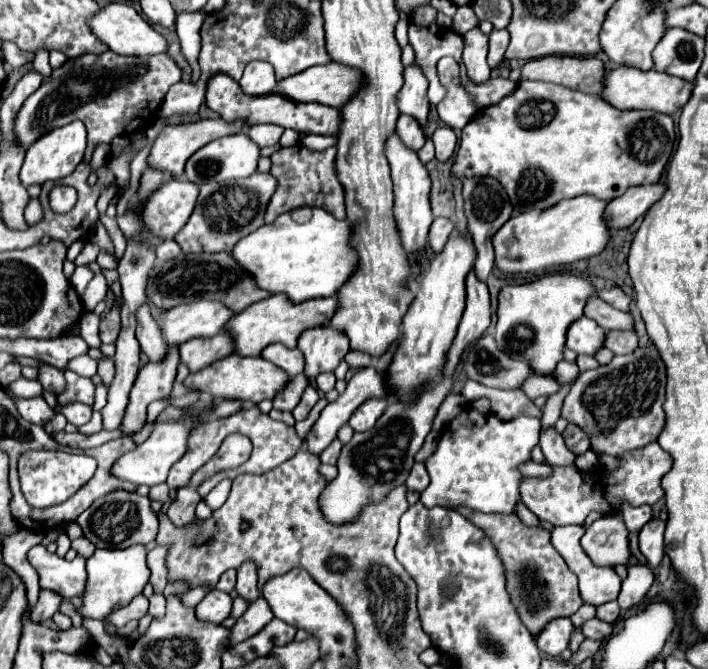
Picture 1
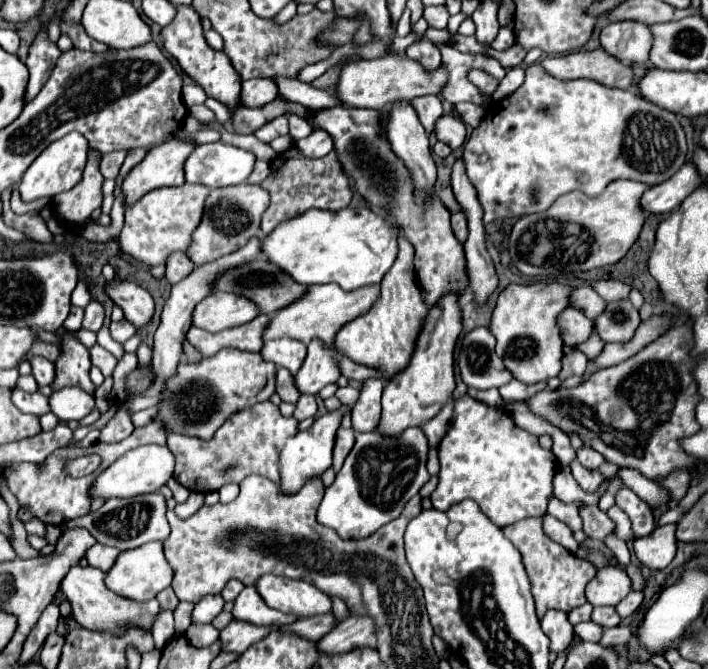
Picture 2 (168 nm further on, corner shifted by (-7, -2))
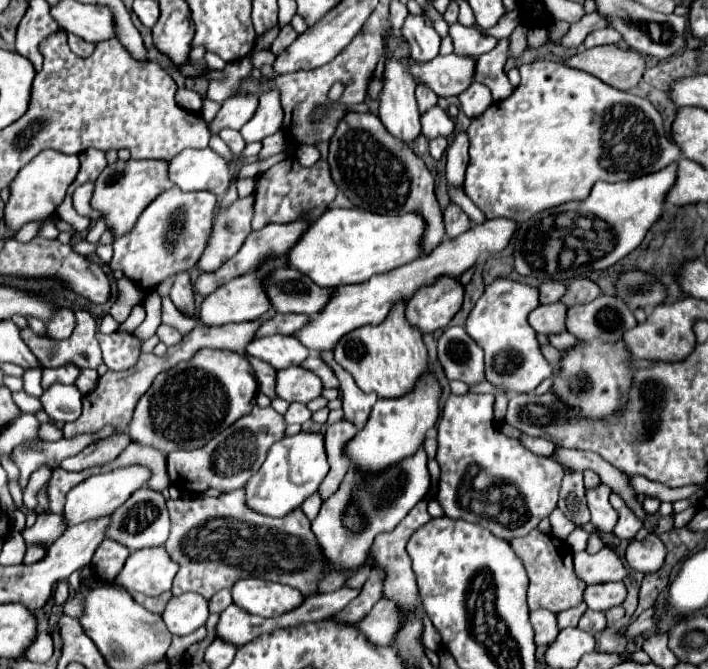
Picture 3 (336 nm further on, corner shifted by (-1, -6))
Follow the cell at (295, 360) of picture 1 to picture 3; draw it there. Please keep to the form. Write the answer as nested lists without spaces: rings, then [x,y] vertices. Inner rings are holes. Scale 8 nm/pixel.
[[[273,335],[273,337],[255,339],[245,347],[245,353],[273,365],[277,371],[291,367],[291,365],[301,365],[303,359],[307,359],[309,355],[307,347],[301,345],[291,335],[289,337]]]

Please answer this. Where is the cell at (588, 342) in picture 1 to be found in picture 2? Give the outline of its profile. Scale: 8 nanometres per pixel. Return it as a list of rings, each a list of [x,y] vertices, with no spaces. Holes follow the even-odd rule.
[[[573,307],[563,309],[557,317],[557,323],[559,323],[561,339],[569,347],[575,347],[577,343],[583,343],[595,331],[593,321],[587,319],[581,311],[575,311]]]

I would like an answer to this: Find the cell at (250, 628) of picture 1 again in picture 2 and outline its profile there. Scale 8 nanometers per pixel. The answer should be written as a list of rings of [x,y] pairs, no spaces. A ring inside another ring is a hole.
[[[231,621],[231,623],[221,631],[221,635],[219,635],[221,651],[243,653],[243,651],[247,651],[253,643],[257,643],[259,639],[263,639],[269,631],[271,631],[271,627],[251,627],[251,623]]]

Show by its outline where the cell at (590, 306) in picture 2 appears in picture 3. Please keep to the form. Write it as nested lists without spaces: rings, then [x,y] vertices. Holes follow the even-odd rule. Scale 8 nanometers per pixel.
[[[547,281],[547,283],[543,283],[539,287],[539,291],[541,291],[541,303],[545,305],[545,303],[561,301],[561,295],[565,295],[567,287],[563,283],[559,283],[559,281]]]

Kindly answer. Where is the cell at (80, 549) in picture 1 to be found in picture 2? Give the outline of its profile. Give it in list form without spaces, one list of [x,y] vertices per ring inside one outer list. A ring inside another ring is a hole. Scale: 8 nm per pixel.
[[[95,543],[89,551],[87,551],[87,561],[91,567],[97,567],[101,571],[109,571],[117,559],[121,551],[115,549],[115,547],[109,547],[109,545],[101,545],[101,543]]]

